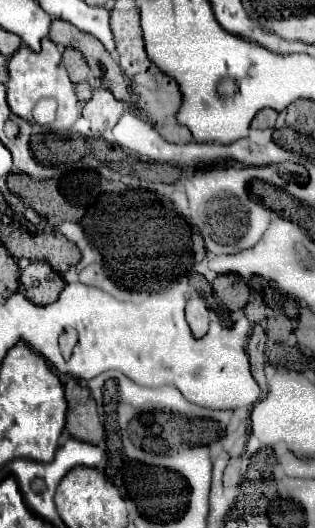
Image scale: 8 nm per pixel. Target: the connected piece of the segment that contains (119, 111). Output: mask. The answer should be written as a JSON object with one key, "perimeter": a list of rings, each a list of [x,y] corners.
{"perimeter":[[[95,89],[89,103],[83,107],[83,117],[89,119],[91,131],[105,131],[115,127],[123,115],[123,103],[117,101],[107,89]]]}

